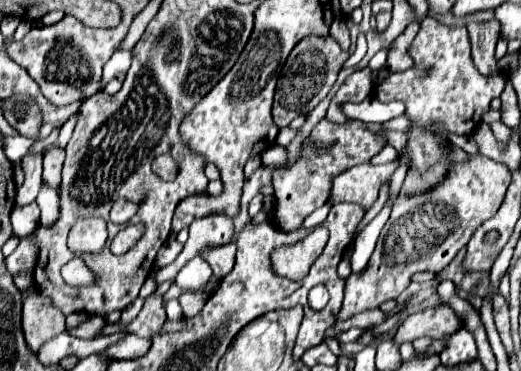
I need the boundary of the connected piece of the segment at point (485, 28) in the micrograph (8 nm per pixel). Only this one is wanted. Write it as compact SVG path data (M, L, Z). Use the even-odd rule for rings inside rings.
M496 18L488 22L470 22L468 32L472 42L472 60L476 68L486 76L498 74L500 68L498 60L494 58L494 48L500 38L500 22Z

